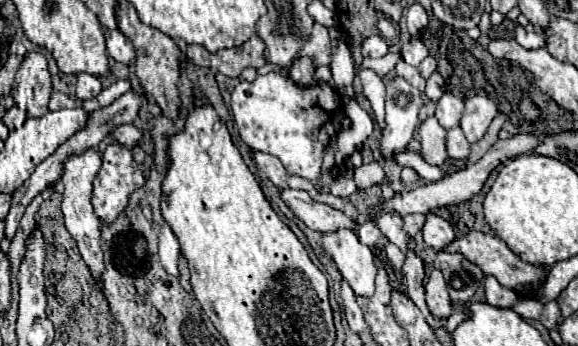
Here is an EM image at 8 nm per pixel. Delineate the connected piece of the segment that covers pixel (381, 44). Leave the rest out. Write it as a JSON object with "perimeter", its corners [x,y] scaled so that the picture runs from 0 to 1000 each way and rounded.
{"perimeter":[[[647,98],[647,104],[633,110],[633,156],[637,156],[640,168],[657,168],[657,162],[664,162],[668,150],[671,150],[671,121],[668,121],[661,104]]]}

